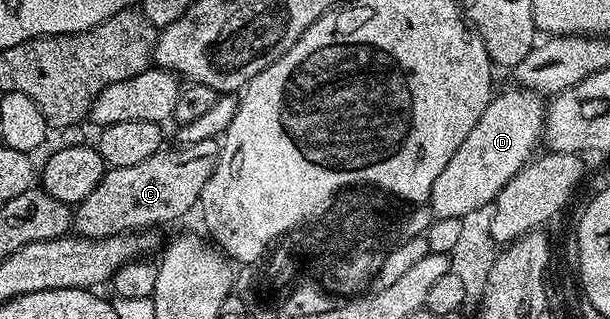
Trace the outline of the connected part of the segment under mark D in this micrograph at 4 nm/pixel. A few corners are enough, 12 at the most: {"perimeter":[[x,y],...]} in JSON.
{"perimeter":[[497,92],[426,202],[468,219],[533,160],[541,94]]}

